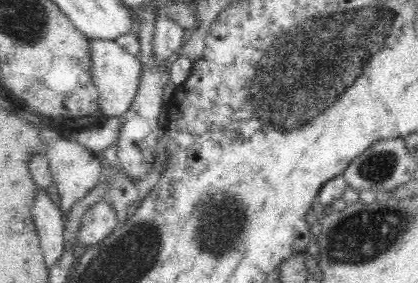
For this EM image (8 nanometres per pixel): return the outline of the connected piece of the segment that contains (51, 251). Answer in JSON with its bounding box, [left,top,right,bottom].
[31,190,65,266]

